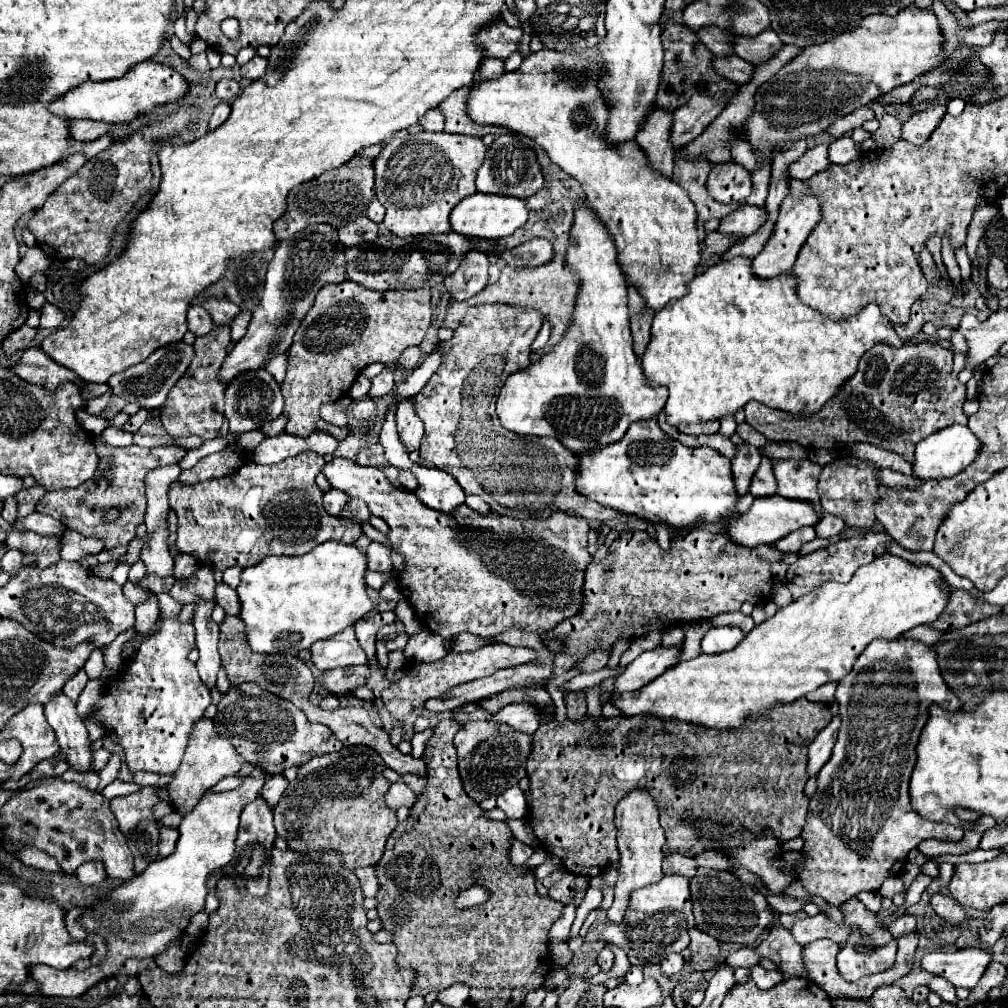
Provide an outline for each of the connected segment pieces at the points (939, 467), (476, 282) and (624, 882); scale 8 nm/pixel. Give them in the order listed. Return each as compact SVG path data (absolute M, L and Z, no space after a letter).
M962 424L948 426L944 430L938 430L936 434L920 440L916 444L916 462L914 462L914 476L916 478L948 478L962 472L966 466L970 466L980 452L980 440L978 436Z
M468 252L458 270L446 276L446 290L454 300L468 300L478 294L488 280L488 256L484 252Z
M630 792L620 804L616 806L616 828L618 828L618 850L620 850L620 876L614 886L614 904L608 908L608 920L612 924L622 924L626 918L630 894L636 888L648 886L658 882L662 874L662 846L664 846L664 830L658 822L658 808L648 796L648 792Z

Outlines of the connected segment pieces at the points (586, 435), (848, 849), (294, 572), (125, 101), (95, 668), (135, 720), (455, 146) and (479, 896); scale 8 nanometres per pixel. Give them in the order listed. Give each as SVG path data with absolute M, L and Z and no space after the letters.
M584 204L574 206L574 212L576 214L570 228L566 264L572 272L580 276L580 280L570 326L566 328L564 338L554 348L550 348L550 352L508 376L496 400L496 414L506 430L522 436L556 434L566 448L572 448L572 452L580 456L582 452L588 452L598 444L612 444L620 440L620 436L624 436L632 422L656 416L666 404L668 390L648 384L648 378L644 376L644 370L632 350L630 318L626 308L626 278L616 264L616 246L612 236L608 234L608 228L598 220L596 212Z
M874 640L856 660L856 668L838 682L836 702L842 724L832 758L818 772L818 788L800 834L804 838L804 862L798 868L798 878L806 892L824 898L830 906L840 906L862 890L876 892L888 876L902 872L912 848L926 838L934 838L936 822L916 814L910 802L908 782L916 764L916 744L932 704L952 712L962 708L940 676L936 652L914 640Z
M324 542L310 550L304 556L268 556L260 564L246 568L242 572L242 584L238 588L242 612L240 618L246 622L248 644L254 652L264 654L290 654L296 650L310 648L316 640L326 640L342 632L348 626L354 626L356 620L366 616L372 610L372 602L366 594L366 570L368 556L352 544L342 542Z
M148 60L144 64L136 64L132 72L126 72L120 80L112 82L86 82L80 88L64 94L60 100L54 100L50 112L68 118L90 118L90 120L104 120L110 124L130 124L138 116L152 112L154 106L176 102L190 92L190 84L186 78L166 64L158 64Z
M94 650L94 652L90 654L90 658L88 658L88 660L86 660L86 664L84 664L84 670L86 670L86 674L88 674L88 678L90 678L90 680L94 680L94 678L98 678L98 676L100 676L100 672L104 670L102 650Z
M160 592L158 600L162 628L140 644L138 658L128 662L128 672L122 678L104 684L104 694L90 712L90 718L96 718L98 724L118 734L130 772L174 772L180 766L194 724L204 718L204 710L212 704L210 690L200 684L196 666L188 660L190 650L196 648L196 640L194 624L178 620L184 604L176 602L168 592Z
M418 132L388 142L374 160L376 198L386 208L384 226L400 238L450 232L448 216L462 198L476 192L474 180L484 154L486 146L480 138L448 132Z
M470 888L470 890L464 890L460 898L456 898L456 904L458 908L468 908L468 906L478 906L486 900L488 900L488 894L484 894L482 888Z

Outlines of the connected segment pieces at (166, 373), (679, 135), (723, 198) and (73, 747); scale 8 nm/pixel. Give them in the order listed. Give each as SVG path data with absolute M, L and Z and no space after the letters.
M186 342L158 348L144 362L128 368L128 372L112 376L112 380L108 380L108 384L112 388L112 394L122 396L126 402L136 402L136 404L140 404L142 408L148 408L148 410L160 408L164 404L168 392L176 384L176 380L186 372L192 356L194 356L194 348L188 346Z
M692 96L692 100L680 106L672 114L670 142L678 150L698 138L710 122L726 108L724 100L712 100L712 96Z
M736 162L712 166L712 170L708 174L708 182L706 182L710 196L722 204L744 202L750 192L750 186L752 186L750 172Z
M64 694L54 696L46 706L46 718L52 730L56 732L60 752L64 754L66 762L76 772L90 772L92 770L92 742L88 740L88 730L82 722L82 718L76 712L76 706L72 700L68 700Z

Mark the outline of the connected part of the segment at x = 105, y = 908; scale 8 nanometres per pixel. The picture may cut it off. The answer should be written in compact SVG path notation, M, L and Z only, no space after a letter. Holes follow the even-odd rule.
M245 777L240 788L228 792L208 790L198 806L188 816L184 816L182 824L178 826L180 838L176 850L170 856L150 864L134 880L114 888L106 896L106 900L102 900L98 906L92 906L80 918L86 932L98 932L106 938L108 956L104 958L104 962L82 972L76 968L57 970L46 965L34 965L30 968L30 976L32 980L40 982L40 994L50 998L76 998L102 980L116 976L128 958L156 958L158 954L166 952L166 948L184 934L192 916L204 910L208 878L212 872L220 870L232 860L240 814L246 804L258 797L264 783L265 777ZM122 902L130 902L132 906L130 910L118 914L116 904Z

